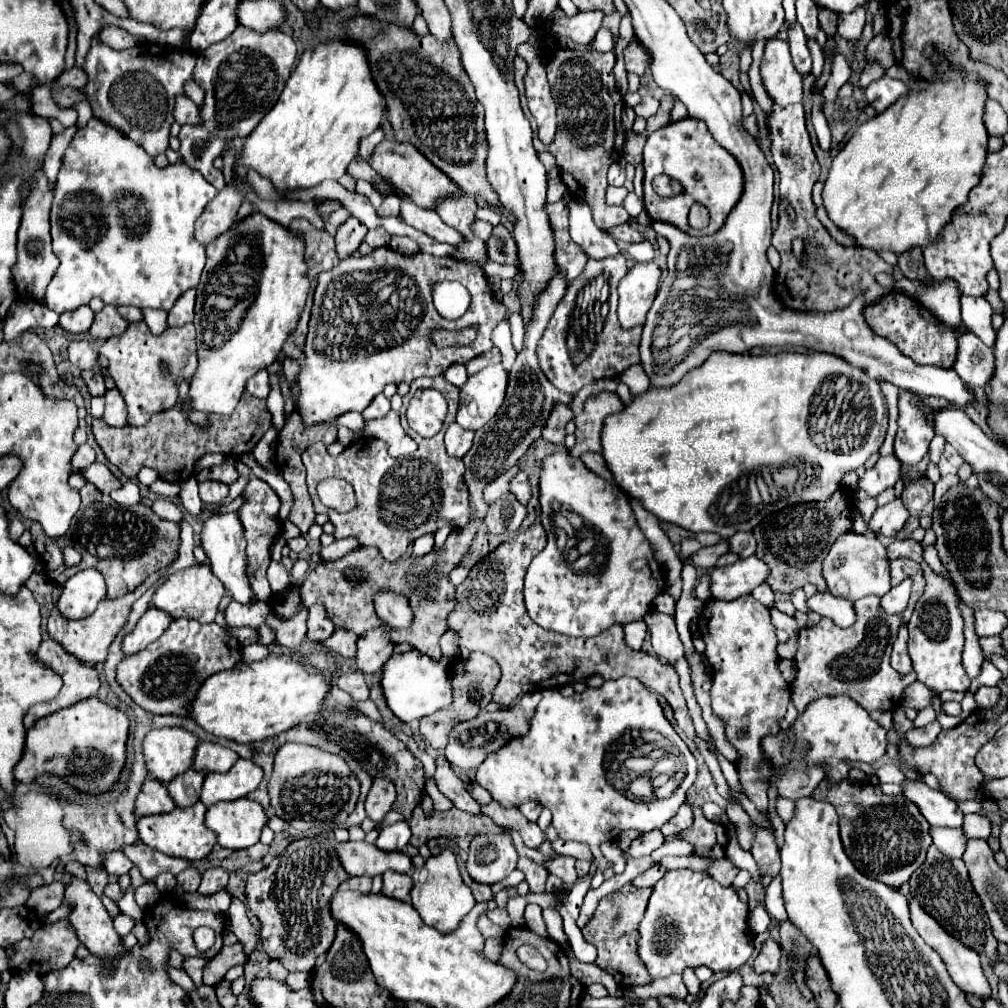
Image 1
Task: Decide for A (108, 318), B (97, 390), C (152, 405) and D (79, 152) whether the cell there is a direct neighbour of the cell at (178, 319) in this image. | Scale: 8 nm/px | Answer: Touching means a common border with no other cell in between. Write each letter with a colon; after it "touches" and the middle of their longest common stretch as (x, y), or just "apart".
A: apart
B: apart
C: touches (181, 325)
D: touches (180, 296)

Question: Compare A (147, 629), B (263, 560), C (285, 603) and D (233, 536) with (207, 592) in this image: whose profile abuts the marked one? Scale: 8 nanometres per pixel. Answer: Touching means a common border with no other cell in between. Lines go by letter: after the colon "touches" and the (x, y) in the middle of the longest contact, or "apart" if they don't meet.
A: touches (162, 610)
B: apart
C: apart
D: touches (218, 578)

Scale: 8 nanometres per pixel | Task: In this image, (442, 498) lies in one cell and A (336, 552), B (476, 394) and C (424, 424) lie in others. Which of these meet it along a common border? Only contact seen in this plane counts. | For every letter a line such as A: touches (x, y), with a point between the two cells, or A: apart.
A: touches (350, 536)
B: touches (458, 405)
C: touches (444, 418)

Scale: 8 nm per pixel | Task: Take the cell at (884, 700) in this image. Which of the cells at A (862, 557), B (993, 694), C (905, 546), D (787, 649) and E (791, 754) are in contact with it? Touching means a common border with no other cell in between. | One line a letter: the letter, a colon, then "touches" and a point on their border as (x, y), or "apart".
A: touches (868, 596)
B: apart
C: touches (921, 570)
D: touches (797, 648)
E: touches (834, 696)

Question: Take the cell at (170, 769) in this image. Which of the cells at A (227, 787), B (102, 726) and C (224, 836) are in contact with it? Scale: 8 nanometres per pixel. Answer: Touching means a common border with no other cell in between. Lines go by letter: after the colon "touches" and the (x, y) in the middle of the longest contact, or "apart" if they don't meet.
A: apart
B: apart
C: apart

